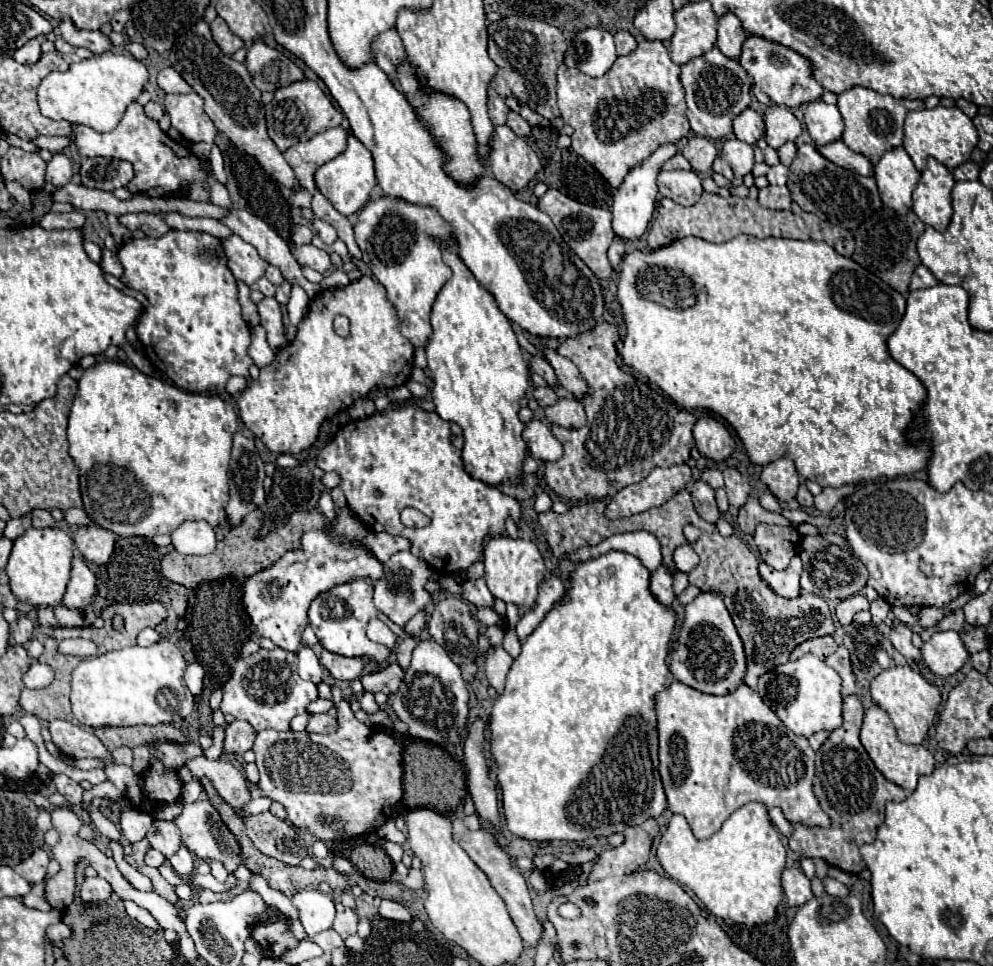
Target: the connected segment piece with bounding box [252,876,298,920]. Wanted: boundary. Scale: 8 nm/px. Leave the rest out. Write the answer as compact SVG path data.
M254 876L254 880L252 880L252 888L258 890L258 894L262 896L262 900L264 900L270 908L278 910L280 914L284 914L284 916L290 918L290 920L296 920L296 918L298 918L298 912L294 910L292 902L290 902L282 892L272 890L272 888L266 884L266 880L264 880L262 876Z

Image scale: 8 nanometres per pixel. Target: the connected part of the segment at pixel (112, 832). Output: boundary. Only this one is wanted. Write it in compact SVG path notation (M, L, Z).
M90 804L90 818L92 818L92 824L94 828L102 834L102 836L108 836L110 840L120 840L120 830L114 822L110 822L108 818L102 816L102 812L98 810L98 806Z

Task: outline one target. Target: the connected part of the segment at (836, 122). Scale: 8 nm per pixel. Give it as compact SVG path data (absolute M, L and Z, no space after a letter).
M812 100L804 110L804 124L816 144L826 144L840 140L844 122L836 104L826 104L824 100Z

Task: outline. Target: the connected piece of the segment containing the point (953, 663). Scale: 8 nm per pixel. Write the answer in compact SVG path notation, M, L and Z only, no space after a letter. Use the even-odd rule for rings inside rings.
M934 632L930 640L924 642L920 652L926 666L938 676L956 674L968 658L958 632Z

